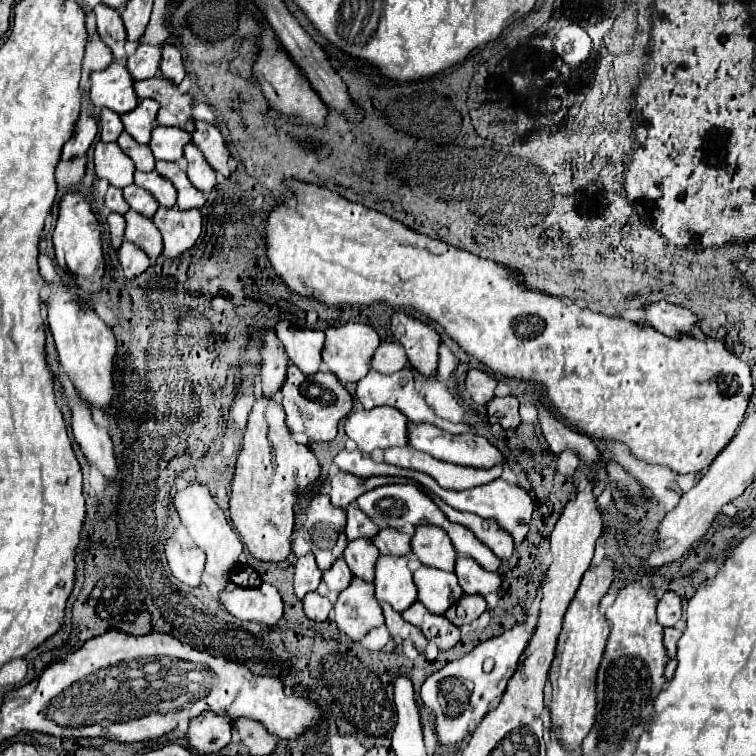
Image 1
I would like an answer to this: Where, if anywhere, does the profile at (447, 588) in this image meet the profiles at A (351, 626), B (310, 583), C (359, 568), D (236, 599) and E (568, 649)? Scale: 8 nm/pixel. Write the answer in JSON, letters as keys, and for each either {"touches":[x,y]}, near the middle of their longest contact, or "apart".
{"A":"apart","B":"apart","C":"apart","D":"apart","E":"apart"}

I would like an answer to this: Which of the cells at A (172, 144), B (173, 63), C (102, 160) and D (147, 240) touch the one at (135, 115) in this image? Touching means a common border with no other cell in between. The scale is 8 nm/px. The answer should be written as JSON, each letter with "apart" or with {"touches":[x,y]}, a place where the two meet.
{"A":{"touches":[151,134]},"B":"apart","C":"apart","D":"apart"}

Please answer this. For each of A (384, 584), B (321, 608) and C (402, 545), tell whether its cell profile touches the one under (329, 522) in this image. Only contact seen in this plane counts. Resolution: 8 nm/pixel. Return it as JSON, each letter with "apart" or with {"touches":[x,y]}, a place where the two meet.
{"A":"apart","B":"apart","C":"apart"}

